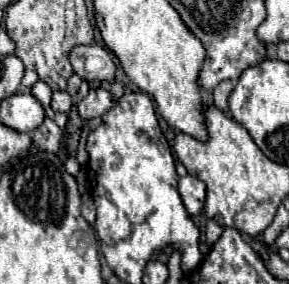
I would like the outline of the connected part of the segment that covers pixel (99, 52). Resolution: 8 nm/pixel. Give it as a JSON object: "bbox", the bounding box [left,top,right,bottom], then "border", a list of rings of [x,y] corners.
{"bbox":[69,44,117,82],"border":[[[99,44],[73,48],[73,52],[69,54],[69,62],[73,64],[73,70],[87,82],[91,82],[91,80],[117,82],[115,64],[113,64],[109,52]]]}

